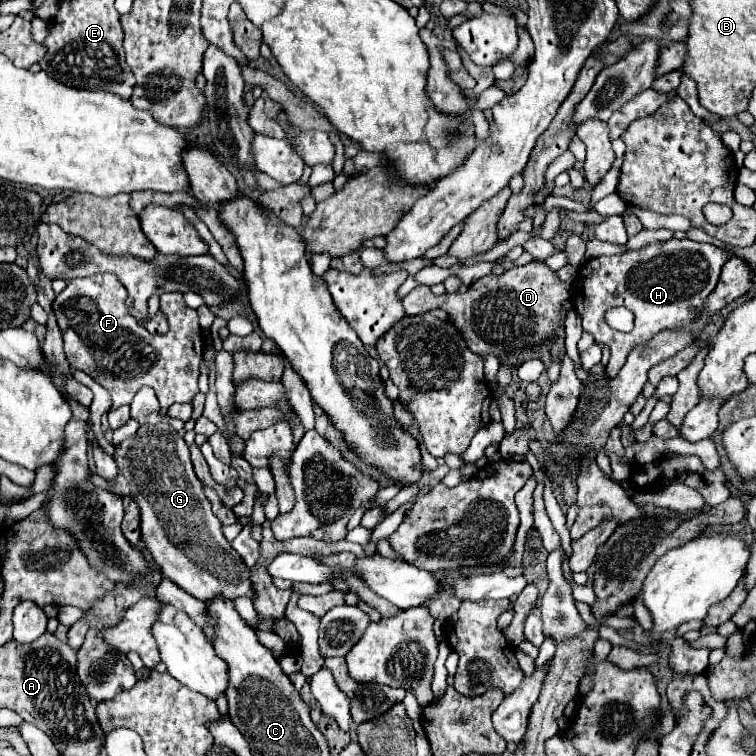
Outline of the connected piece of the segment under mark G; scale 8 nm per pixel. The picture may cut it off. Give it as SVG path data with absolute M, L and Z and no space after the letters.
M158 424L154 428L142 426L134 436L124 440L116 448L114 460L118 464L118 482L110 488L110 492L116 492L118 496L132 496L138 502L142 514L144 546L152 552L154 562L158 564L158 568L168 580L178 584L182 590L186 590L200 602L210 602L216 596L230 598L230 600L236 600L238 596L246 596L246 598L254 596L250 568L242 562L240 554L224 538L222 524L212 514L210 502L202 492L202 484L192 470L188 446L178 436L176 430L172 430L168 424Z

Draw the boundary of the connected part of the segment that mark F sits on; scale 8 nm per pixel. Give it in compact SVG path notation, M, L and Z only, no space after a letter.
M112 274L74 278L56 296L52 308L64 336L64 354L74 370L82 370L104 386L114 406L130 404L142 386L154 388L162 408L174 402L192 402L198 390L204 352L196 310L188 308L180 292L162 294L160 310L168 316L170 332L150 336L126 308L126 288Z

